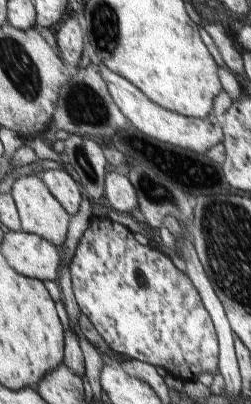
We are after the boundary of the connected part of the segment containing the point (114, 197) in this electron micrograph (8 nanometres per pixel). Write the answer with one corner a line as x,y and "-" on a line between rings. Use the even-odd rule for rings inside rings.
107,170
104,190
104,196
111,203
113,210
131,215
131,211
139,207
135,186
127,175

